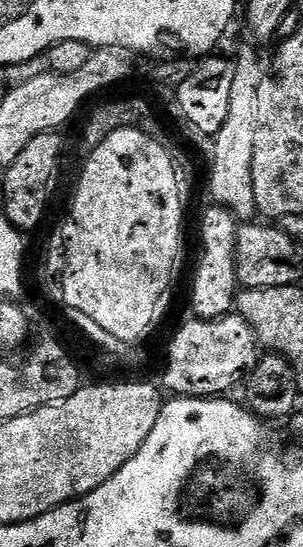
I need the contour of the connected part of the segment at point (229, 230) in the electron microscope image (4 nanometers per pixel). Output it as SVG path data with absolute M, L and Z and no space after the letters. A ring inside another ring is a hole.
M210 206L202 216L202 225L198 232L202 235L202 253L198 256L198 265L194 268L194 281L190 284L190 308L199 320L218 320L229 316L236 308L236 273L234 271L234 244L238 240L240 224L227 208Z

